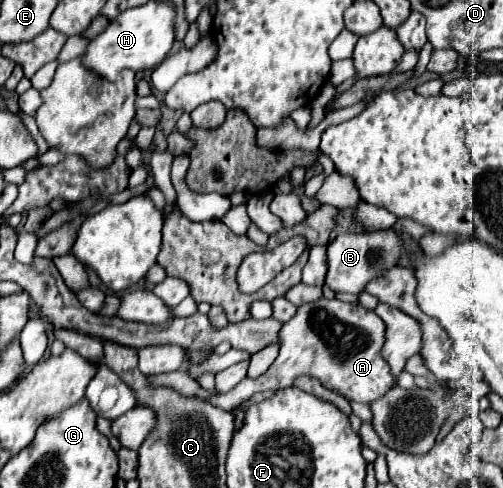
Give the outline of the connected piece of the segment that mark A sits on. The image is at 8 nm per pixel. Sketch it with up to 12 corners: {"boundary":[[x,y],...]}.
{"boundary":[[320,297],[280,329],[258,379],[214,397],[230,411],[300,375],[372,403],[394,383],[380,355],[386,325]]}

